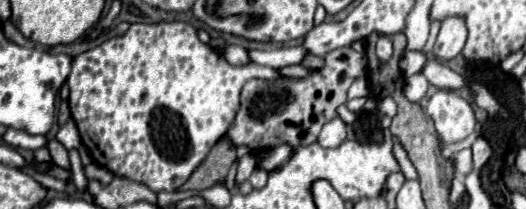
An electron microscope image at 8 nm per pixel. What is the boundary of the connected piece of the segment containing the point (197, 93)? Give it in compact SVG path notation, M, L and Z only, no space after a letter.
M130 25L130 29L122 35L122 37L112 37L106 39L102 45L74 57L72 61L72 71L68 75L68 87L70 87L70 111L72 111L72 119L76 121L76 127L80 131L82 137L82 145L88 149L90 157L100 163L102 167L110 169L114 175L124 177L124 179L132 179L138 183L144 183L146 187L150 187L154 193L158 191L178 191L178 187L182 187L188 177L194 173L194 169L206 159L206 155L210 153L210 149L224 137L224 133L228 133L228 129L234 123L236 111L240 109L240 91L244 87L244 83L252 77L258 79L278 79L280 73L276 69L270 67L262 67L256 63L248 63L244 67L234 67L230 65L218 51L214 51L212 47L204 45L198 39L198 31L192 25Z

